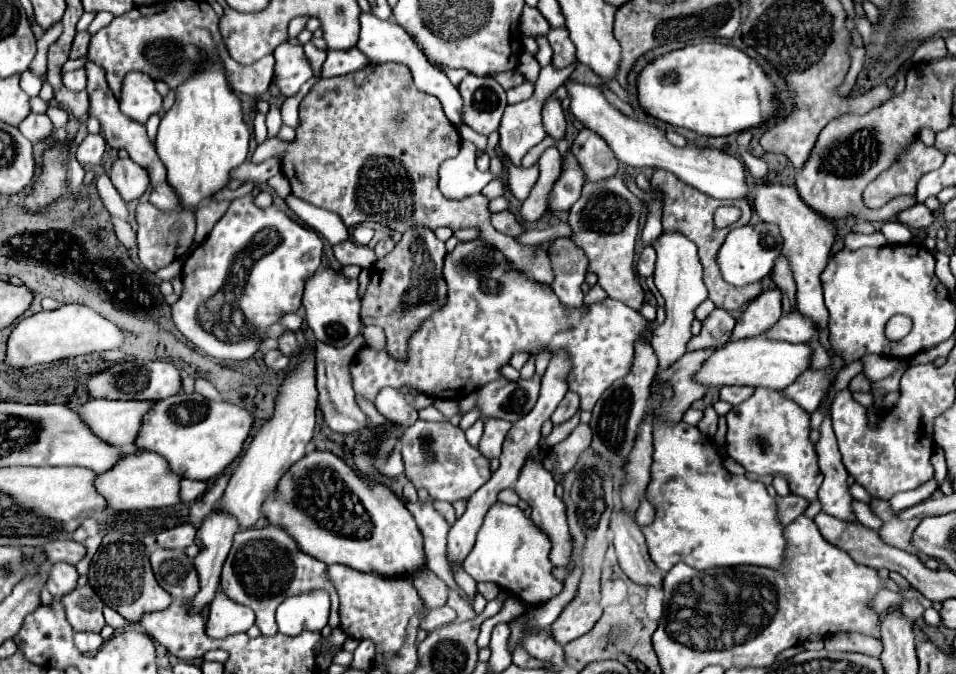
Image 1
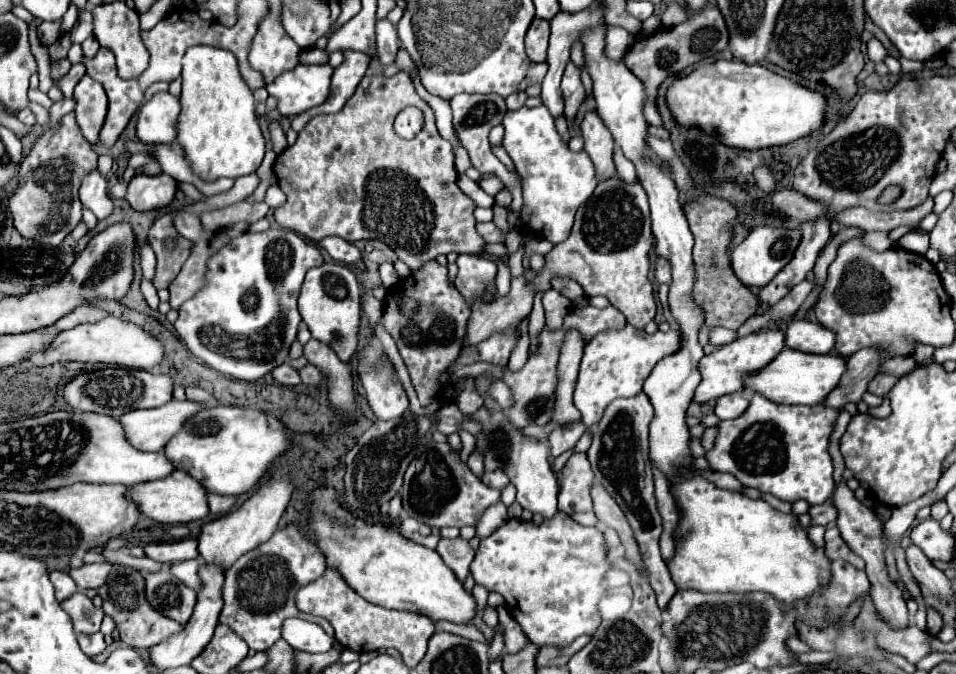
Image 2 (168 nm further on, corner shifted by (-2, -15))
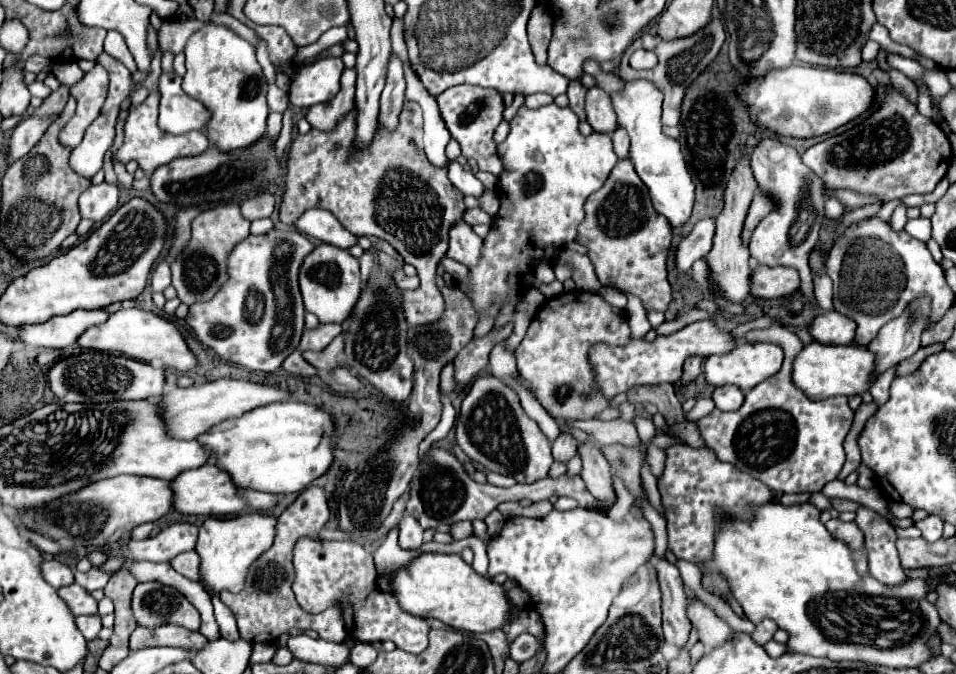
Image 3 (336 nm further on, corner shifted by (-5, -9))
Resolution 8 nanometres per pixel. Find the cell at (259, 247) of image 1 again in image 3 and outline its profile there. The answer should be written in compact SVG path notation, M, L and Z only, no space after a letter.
M269 231L265 235L249 235L245 241L237 243L229 255L229 281L217 291L217 297L205 303L195 303L189 307L187 323L195 331L197 339L211 347L223 359L245 365L253 371L273 373L281 363L299 347L303 335L303 301L299 293L299 267L307 253L313 251L313 243L299 231Z

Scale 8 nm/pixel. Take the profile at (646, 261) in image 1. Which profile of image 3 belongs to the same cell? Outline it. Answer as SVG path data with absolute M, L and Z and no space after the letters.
M709 217L709 219L703 219L699 221L693 231L681 239L679 247L677 247L677 269L679 271L689 271L691 265L705 257L711 249L711 239L715 235L715 217Z

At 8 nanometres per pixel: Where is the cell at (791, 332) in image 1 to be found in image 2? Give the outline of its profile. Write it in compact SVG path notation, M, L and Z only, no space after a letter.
M806 319L790 321L788 327L784 329L784 335L786 335L784 341L786 347L806 353L830 353L834 347L832 331Z

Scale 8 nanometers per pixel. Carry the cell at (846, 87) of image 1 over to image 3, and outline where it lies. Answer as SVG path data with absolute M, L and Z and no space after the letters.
M892 69L889 76L893 89L902 91L912 103L916 104L918 90L914 82L896 69Z

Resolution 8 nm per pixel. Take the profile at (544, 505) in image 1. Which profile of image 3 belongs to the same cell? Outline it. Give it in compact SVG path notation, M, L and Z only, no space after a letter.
M479 375L469 393L463 399L461 405L461 413L457 415L457 445L479 465L483 465L489 471L511 471L511 475L519 481L519 483L533 483L539 479L547 477L547 471L553 463L551 457L551 443L547 441L547 437L543 435L543 431L539 429L539 425L529 419L519 403L519 397L513 389L509 389L501 379L493 377L493 375Z

